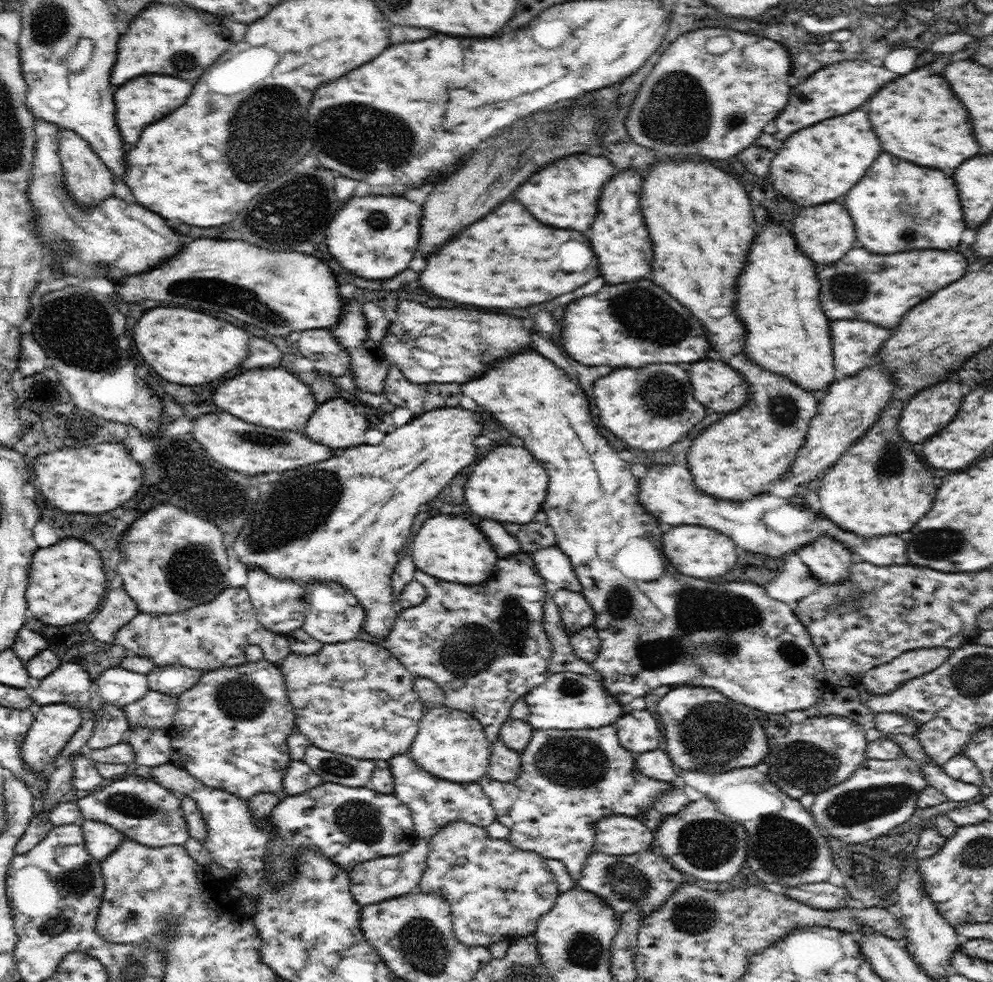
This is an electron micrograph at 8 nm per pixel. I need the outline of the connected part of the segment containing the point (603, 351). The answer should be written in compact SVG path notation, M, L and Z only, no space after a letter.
M645 278L604 286L598 296L584 296L572 302L562 324L564 348L586 366L608 364L616 368L620 364L620 368L640 368L652 363L690 363L708 357L712 349L698 318L664 288Z

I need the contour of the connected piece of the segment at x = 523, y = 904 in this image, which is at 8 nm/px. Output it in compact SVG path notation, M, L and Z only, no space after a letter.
M455 820L439 828L428 839L426 870L420 879L418 890L438 893L450 903L453 931L456 938L469 947L488 947L494 942L508 940L534 933L538 920L557 902L561 894L557 880L550 872L547 859L537 852L516 848L506 839L496 839L488 834L486 827Z

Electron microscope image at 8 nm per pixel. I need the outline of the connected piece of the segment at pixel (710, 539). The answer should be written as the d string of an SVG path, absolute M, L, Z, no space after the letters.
M692 524L676 526L664 534L664 554L670 558L670 562L676 566L678 572L694 578L724 576L736 564L736 546L728 536Z

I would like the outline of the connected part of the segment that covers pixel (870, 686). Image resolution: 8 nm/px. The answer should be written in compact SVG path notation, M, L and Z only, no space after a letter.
M918 648L898 656L895 660L872 668L858 684L870 692L894 692L912 678L926 675L948 661L953 651L946 648Z

